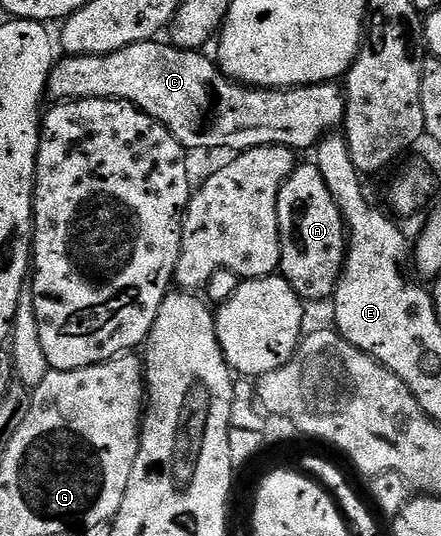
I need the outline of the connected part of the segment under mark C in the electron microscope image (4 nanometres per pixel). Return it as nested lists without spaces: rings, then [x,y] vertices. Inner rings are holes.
[[[152,40],[141,44],[129,44],[129,48],[121,48],[112,54],[105,56],[85,56],[84,54],[72,54],[63,56],[51,67],[51,75],[47,81],[46,97],[55,102],[76,102],[77,100],[89,100],[90,98],[112,98],[133,104],[141,112],[148,114],[153,120],[157,120],[168,132],[183,145],[188,152],[194,150],[231,150],[230,152],[242,152],[261,148],[262,146],[284,146],[296,152],[302,150],[310,151],[319,145],[319,141],[326,138],[328,134],[338,131],[343,125],[343,117],[347,111],[347,95],[342,85],[335,82],[322,82],[312,86],[293,86],[289,90],[260,90],[257,86],[245,86],[238,82],[231,81],[214,61],[206,58],[206,53],[198,50],[178,50],[163,40]]]

